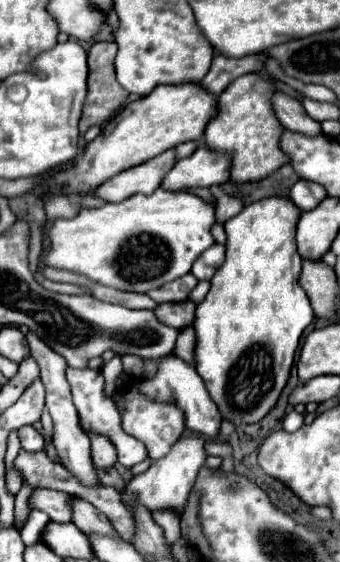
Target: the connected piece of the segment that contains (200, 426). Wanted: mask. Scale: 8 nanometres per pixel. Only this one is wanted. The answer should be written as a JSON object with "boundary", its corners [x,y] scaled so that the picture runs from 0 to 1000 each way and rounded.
{"boundary":[[[503,630],[503,633],[468,637],[462,665],[450,673],[415,680],[409,698],[421,705],[432,705],[438,712],[515,719],[544,737],[544,758],[556,765],[574,765],[574,769],[591,769],[591,772],[609,772],[609,776],[638,776],[644,772],[650,737],[644,737],[632,715],[621,712],[621,705],[615,705],[615,698],[609,698],[609,690],[597,683],[597,673],[579,665],[568,648],[532,641],[526,633]]]}

